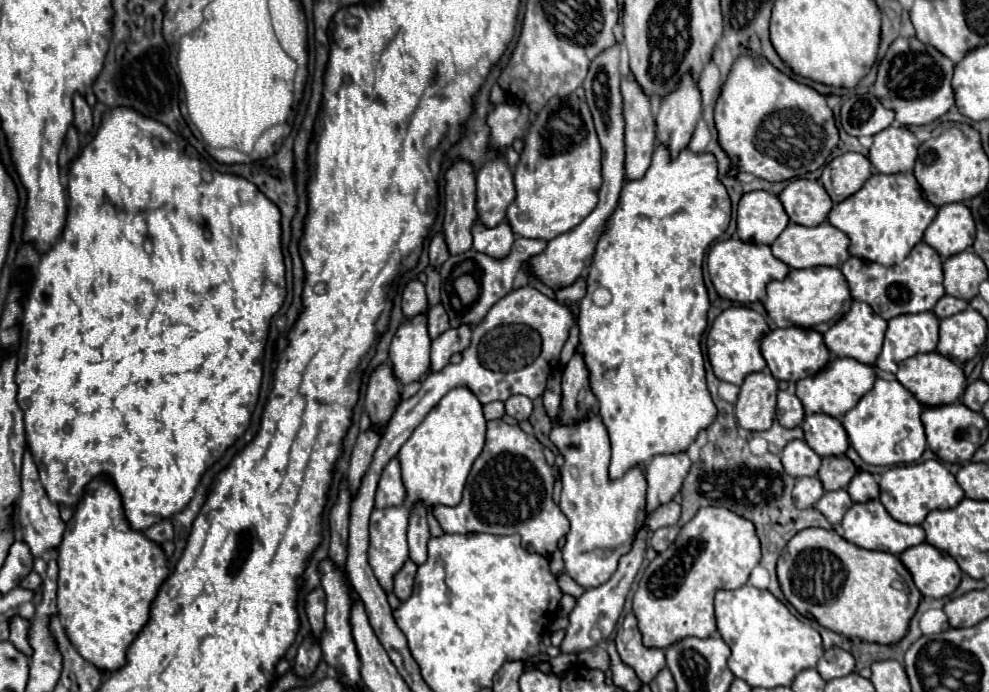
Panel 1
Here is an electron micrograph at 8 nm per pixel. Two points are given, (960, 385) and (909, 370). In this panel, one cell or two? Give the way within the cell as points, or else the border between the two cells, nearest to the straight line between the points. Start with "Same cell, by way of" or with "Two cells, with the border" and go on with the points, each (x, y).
Same cell, by way of (935, 378)

